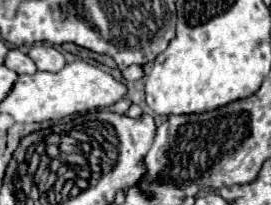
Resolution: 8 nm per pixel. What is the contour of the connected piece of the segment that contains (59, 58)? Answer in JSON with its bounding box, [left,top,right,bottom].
[29,42,65,72]

